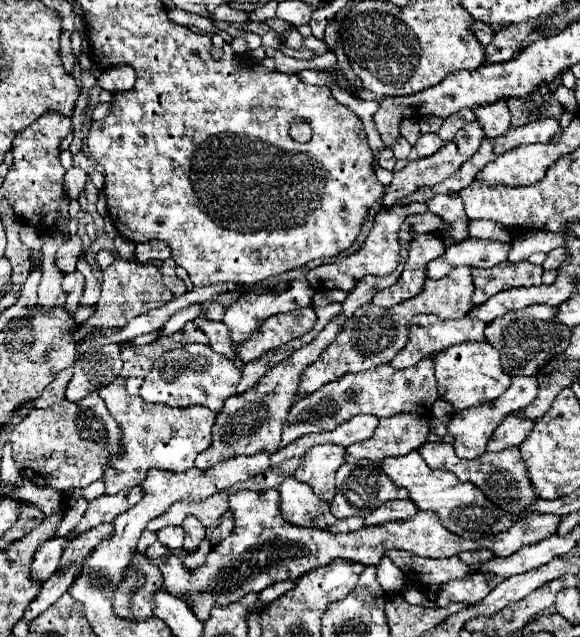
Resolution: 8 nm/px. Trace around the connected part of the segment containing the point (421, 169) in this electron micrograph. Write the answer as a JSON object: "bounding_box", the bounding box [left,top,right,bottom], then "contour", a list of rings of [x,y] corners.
{"bounding_box":[382,122,484,208],"contour":[[[470,122],[470,124],[464,124],[464,126],[456,132],[454,140],[446,142],[434,156],[426,156],[426,158],[422,158],[422,160],[412,160],[412,162],[408,162],[402,170],[394,172],[394,178],[392,178],[390,186],[386,188],[386,194],[384,194],[384,200],[382,200],[382,208],[394,206],[400,198],[404,198],[404,196],[416,192],[416,190],[422,188],[422,186],[434,186],[434,184],[442,182],[446,176],[452,176],[452,174],[460,168],[460,164],[464,164],[464,162],[480,148],[482,138],[484,138],[482,128],[480,128],[476,122]]]}

